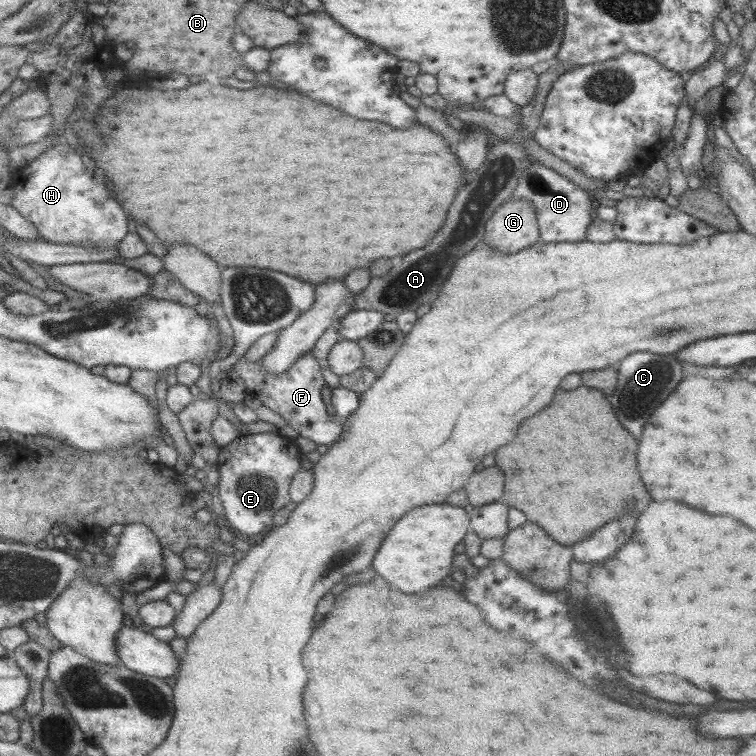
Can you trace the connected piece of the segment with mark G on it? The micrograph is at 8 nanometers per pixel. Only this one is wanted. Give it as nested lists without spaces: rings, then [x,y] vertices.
[[[505,199],[484,224],[482,242],[503,254],[519,252],[539,240],[535,209],[529,199]]]

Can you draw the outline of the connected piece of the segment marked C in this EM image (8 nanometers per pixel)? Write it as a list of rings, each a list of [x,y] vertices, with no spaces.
[[[631,352],[617,364],[618,375],[613,392],[615,402],[609,402],[613,406],[613,412],[619,420],[619,424],[635,438],[639,440],[641,428],[647,422],[649,414],[667,398],[667,394],[677,386],[683,377],[683,366],[674,355],[656,355],[652,352]]]

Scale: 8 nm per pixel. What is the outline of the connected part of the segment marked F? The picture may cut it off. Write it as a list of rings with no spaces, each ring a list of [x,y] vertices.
[[[312,351],[300,356],[292,364],[290,371],[281,374],[266,373],[264,360],[252,361],[248,359],[247,354],[232,366],[231,371],[233,370],[245,381],[249,393],[260,399],[264,406],[278,413],[299,435],[328,447],[342,438],[344,419],[337,414],[329,414],[325,406],[322,390],[327,386],[327,382],[323,376],[323,366]]]

